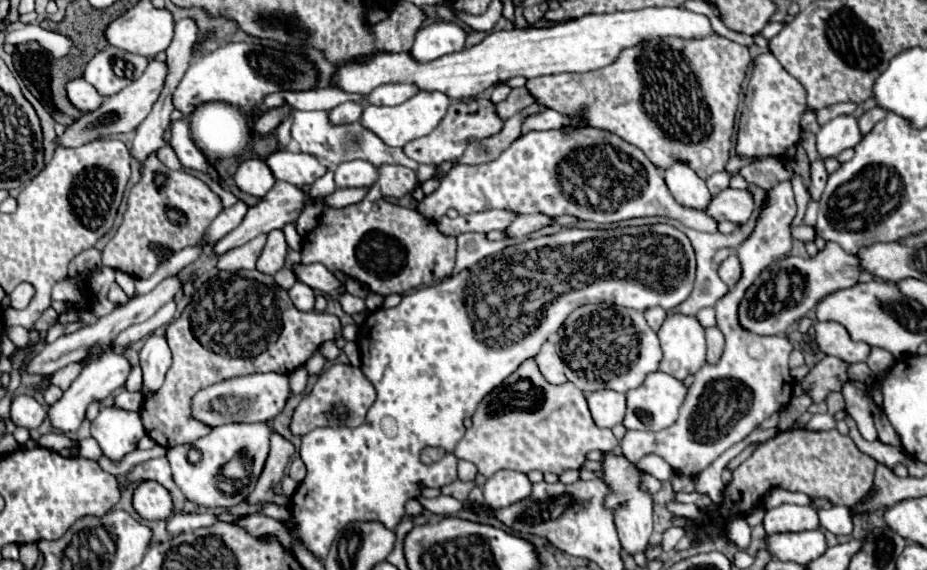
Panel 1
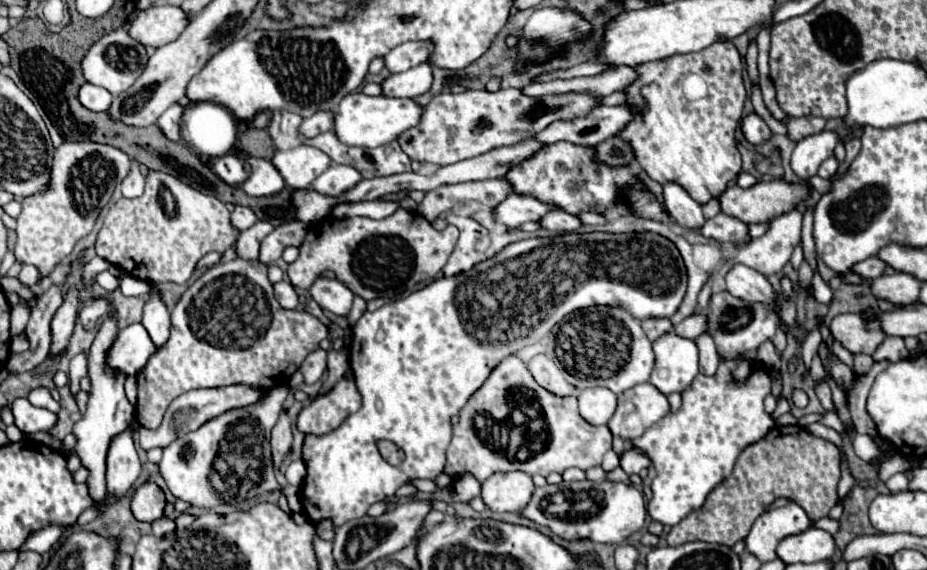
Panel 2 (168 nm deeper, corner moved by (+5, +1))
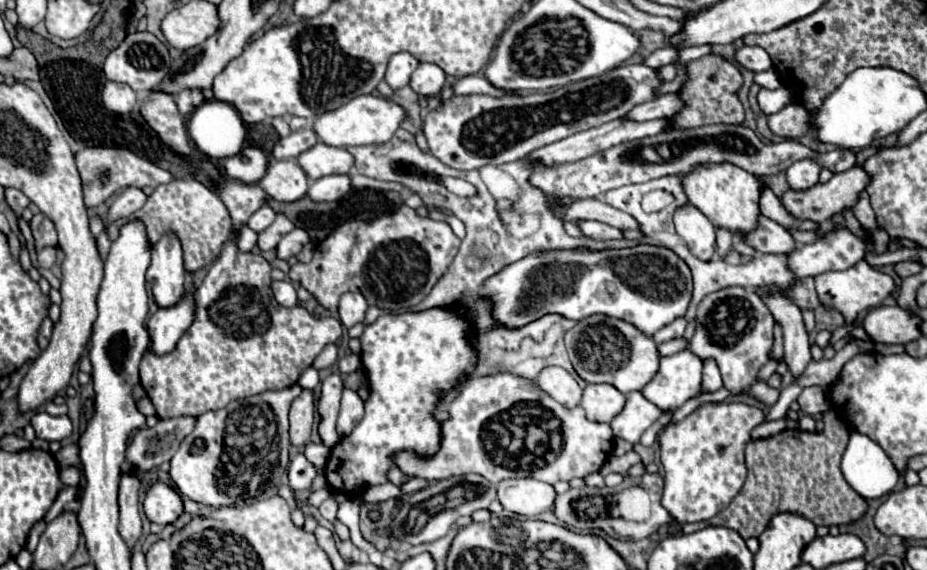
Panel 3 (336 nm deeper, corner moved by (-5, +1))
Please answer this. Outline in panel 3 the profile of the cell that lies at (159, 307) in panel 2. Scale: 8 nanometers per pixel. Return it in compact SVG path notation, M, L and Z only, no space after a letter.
M174 233L164 235L154 247L152 247L152 263L146 271L146 281L152 287L152 295L156 299L158 307L174 307L174 303L178 303L184 295L184 265L182 265L182 247L180 241Z

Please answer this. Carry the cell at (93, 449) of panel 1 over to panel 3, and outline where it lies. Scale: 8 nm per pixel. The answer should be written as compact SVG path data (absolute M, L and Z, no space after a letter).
M66 467L66 469L60 471L60 479L62 479L62 483L68 485L68 487L80 483L82 475L84 475L84 469L82 469L82 467Z

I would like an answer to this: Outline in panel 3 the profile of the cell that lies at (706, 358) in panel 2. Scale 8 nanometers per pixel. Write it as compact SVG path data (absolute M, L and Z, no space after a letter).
M714 359L704 361L704 371L702 371L702 389L704 391L718 391L722 387L722 375L718 371L718 365Z

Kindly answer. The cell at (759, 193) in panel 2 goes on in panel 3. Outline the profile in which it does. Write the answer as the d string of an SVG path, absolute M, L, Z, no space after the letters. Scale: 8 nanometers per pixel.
M852 167L850 171L844 171L844 173L836 173L830 181L826 183L816 183L814 187L810 187L810 191L794 191L794 189L788 189L780 201L784 205L784 209L796 217L798 221L828 221L830 217L838 215L844 207L852 207L856 203L856 197L860 195L862 189L866 189L868 185L868 175L864 173L862 167Z

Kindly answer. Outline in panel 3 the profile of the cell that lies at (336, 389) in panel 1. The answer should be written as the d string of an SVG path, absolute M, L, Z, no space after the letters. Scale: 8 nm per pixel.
M344 389L342 393L342 405L340 405L340 415L338 415L338 435L350 435L350 431L356 427L356 423L364 415L364 401L360 395L352 389Z

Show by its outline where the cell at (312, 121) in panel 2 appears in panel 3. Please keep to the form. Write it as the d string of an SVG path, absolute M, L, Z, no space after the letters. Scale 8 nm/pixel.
M306 127L306 129L300 129L300 131L294 131L290 133L288 137L280 139L276 145L274 145L274 157L276 159L286 159L286 157L298 157L302 151L310 149L312 145L318 143L318 135L314 135L314 129L312 127Z

